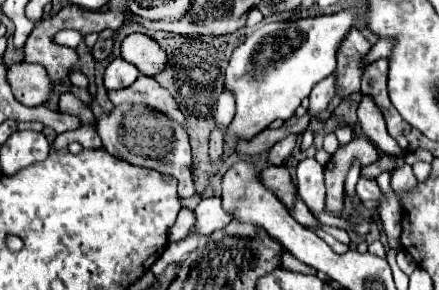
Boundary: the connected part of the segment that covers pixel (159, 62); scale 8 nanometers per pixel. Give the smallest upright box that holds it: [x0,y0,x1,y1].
[122,34,166,76]

